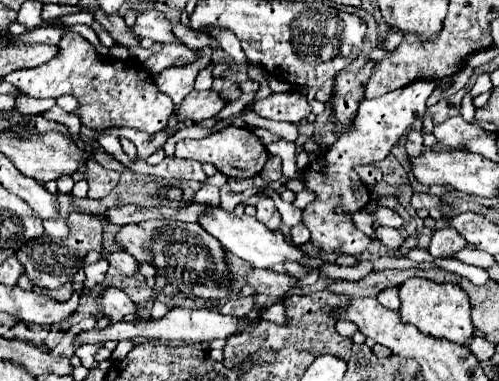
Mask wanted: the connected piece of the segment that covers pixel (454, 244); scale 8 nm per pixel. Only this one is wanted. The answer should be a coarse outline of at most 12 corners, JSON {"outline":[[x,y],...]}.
{"outline":[[455,228],[435,230],[427,252],[449,258],[467,242]]}

